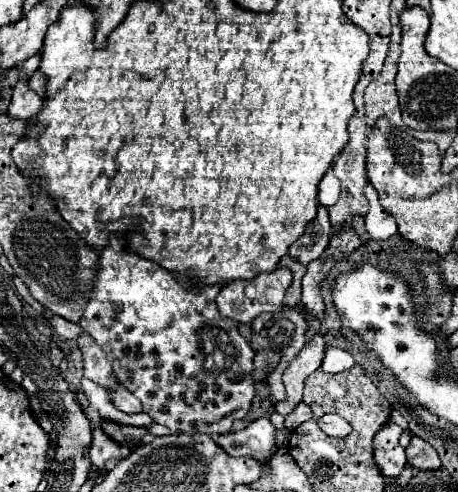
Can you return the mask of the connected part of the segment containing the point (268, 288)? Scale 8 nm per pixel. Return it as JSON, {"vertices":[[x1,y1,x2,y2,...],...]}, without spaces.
{"vertices":[[275,269,271,273,263,273,251,281,229,281,217,295,217,305,223,317,229,317,239,323,251,323,261,313,279,313,283,309,283,295,291,285,289,269]]}

